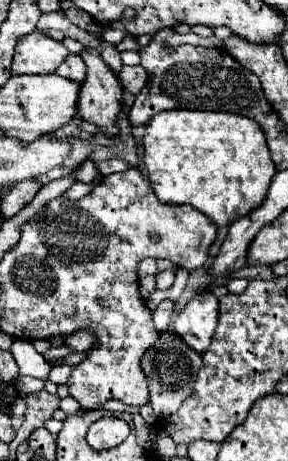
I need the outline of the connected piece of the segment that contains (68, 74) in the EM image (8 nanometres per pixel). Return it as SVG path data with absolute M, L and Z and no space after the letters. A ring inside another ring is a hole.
M68 55L62 65L56 69L58 75L66 77L66 79L72 79L72 81L84 81L86 77L86 63L82 61L80 55Z

